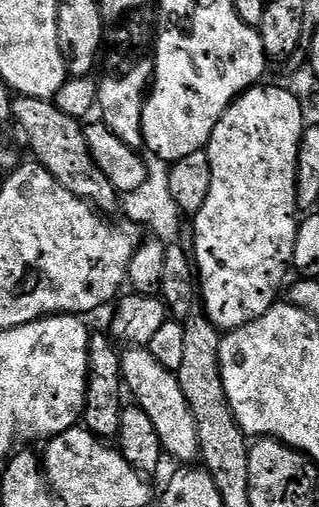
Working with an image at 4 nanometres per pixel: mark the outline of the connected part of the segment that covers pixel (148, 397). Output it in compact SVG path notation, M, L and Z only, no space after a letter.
M130 347L121 354L122 380L128 393L131 393L133 404L138 405L152 419L156 426L156 435L160 435L160 443L167 454L170 453L178 463L190 463L199 456L198 432L194 416L190 410L188 399L184 399L184 391L180 391L178 374L168 371L161 363L152 359L149 348Z

